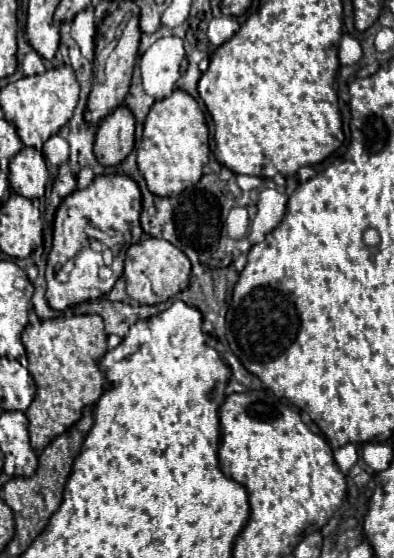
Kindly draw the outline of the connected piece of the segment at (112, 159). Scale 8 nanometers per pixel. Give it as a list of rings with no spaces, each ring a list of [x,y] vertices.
[[[124,104],[100,120],[94,154],[102,166],[116,166],[132,152],[134,124],[136,120],[132,112],[124,108]]]

